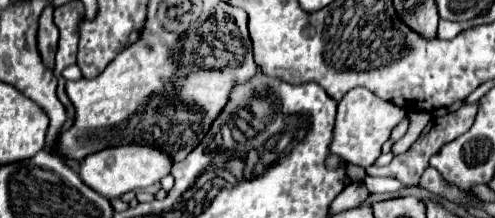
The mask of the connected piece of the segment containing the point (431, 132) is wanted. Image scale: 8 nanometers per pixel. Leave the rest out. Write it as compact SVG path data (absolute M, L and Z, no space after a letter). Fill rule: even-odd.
M470 104L470 106L462 106L462 108L454 110L454 112L450 112L450 114L446 114L446 116L432 118L432 120L426 124L424 132L420 134L420 138L410 146L410 150L406 150L404 154L394 156L394 160L392 160L388 166L382 166L382 168L380 168L380 166L370 166L366 172L372 174L372 176L390 176L390 178L396 178L396 180L400 180L404 186L416 186L418 180L420 180L420 176L422 176L422 172L430 166L430 164L428 164L430 156L434 156L444 144L448 144L448 142L456 140L458 136L462 136L464 132L468 132L470 126L474 124L476 112L478 112L476 104Z

